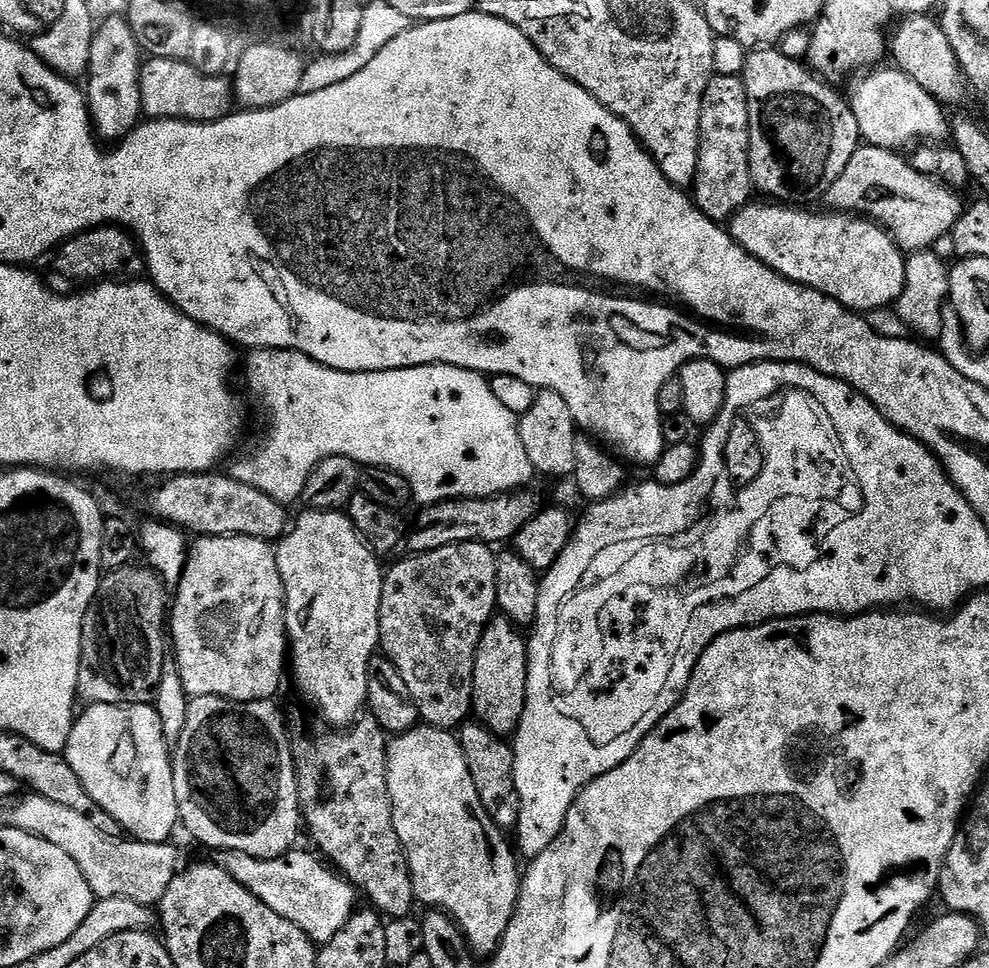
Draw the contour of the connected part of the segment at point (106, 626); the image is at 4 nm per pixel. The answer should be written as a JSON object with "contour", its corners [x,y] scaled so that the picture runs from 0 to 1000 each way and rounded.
{"contour":[[[146,585],[138,586],[120,587],[118,591],[108,592],[102,598],[97,617],[93,619],[85,635],[77,713],[86,728],[155,726],[158,710],[162,707],[168,689],[168,610],[156,591]]]}

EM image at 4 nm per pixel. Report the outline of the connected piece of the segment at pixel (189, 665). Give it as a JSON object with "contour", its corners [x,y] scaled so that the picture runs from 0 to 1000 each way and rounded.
{"contour":[[[203,554],[191,565],[190,580],[181,603],[177,604],[178,621],[172,624],[172,669],[178,673],[176,689],[182,695],[184,709],[191,720],[220,719],[224,723],[269,723],[278,720],[283,711],[283,701],[289,698],[289,654],[287,652],[287,606],[285,605],[279,571],[270,558],[249,556],[248,554]]]}

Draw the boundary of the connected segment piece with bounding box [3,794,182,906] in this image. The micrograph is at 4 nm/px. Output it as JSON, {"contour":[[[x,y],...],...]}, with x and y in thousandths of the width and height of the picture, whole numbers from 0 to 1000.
{"contour":[[[35,820],[24,821],[28,822],[21,821],[15,830],[3,836],[3,850],[9,855],[34,862],[51,870],[51,874],[60,874],[64,880],[71,882],[71,886],[79,890],[79,899],[83,899],[94,927],[103,930],[131,928],[141,934],[158,936],[168,924],[179,901],[183,900],[182,880],[177,876],[177,871],[148,872],[132,866],[116,868],[103,856],[97,855],[96,849],[91,844],[84,843],[80,834],[51,829],[51,824]]]}

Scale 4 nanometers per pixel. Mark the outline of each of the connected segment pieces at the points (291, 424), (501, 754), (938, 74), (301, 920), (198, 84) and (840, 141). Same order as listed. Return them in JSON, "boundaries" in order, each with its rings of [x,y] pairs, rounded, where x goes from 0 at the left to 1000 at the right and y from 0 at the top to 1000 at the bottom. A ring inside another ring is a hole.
{"boundaries":[[[[260,360],[250,365],[251,373],[247,376],[247,388],[251,392],[251,401],[267,413],[267,421],[271,425],[271,447],[267,450],[267,459],[259,463],[256,471],[243,471],[235,479],[233,492],[236,496],[249,502],[260,504],[272,517],[280,517],[285,522],[295,523],[303,517],[307,499],[312,488],[323,475],[331,471],[349,471],[360,479],[374,483],[393,483],[398,490],[411,494],[417,507],[418,518],[422,522],[442,521],[444,517],[474,517],[475,514],[491,514],[504,512],[529,505],[540,493],[540,485],[536,473],[532,473],[532,465],[528,465],[526,444],[523,431],[504,415],[497,406],[497,398],[484,384],[476,384],[454,376],[428,376],[422,380],[399,380],[385,384],[343,384],[330,380],[327,376],[319,376],[312,368],[304,364],[296,364],[294,360]]],[[[484,746],[466,748],[463,753],[463,763],[467,771],[467,779],[471,779],[471,791],[475,795],[475,804],[479,804],[479,816],[483,816],[483,824],[493,839],[493,844],[507,857],[521,856],[526,830],[520,812],[519,770],[513,763],[501,760]]],[[[939,15],[915,17],[901,30],[900,62],[909,74],[924,81],[932,93],[940,96],[951,110],[971,107],[975,103],[977,84],[971,62],[967,60],[959,37]]],[[[296,878],[276,888],[262,888],[256,884],[246,884],[243,880],[229,880],[221,885],[220,892],[246,917],[273,936],[277,944],[283,944],[296,954],[314,969],[316,975],[327,977],[338,969],[338,965],[342,965],[342,961],[346,961],[346,957],[350,957],[356,943],[361,941],[362,921],[347,905],[316,884]]],[[[150,60],[142,67],[142,110],[145,119],[160,124],[223,124],[237,112],[234,86],[225,77],[206,79],[189,61]]],[[[774,48],[757,53],[752,59],[750,82],[756,102],[756,170],[760,192],[769,204],[797,213],[813,213],[816,207],[832,204],[847,188],[855,167],[866,158],[872,142],[858,104],[853,103],[824,74],[812,65],[800,62],[784,49]]]]}

